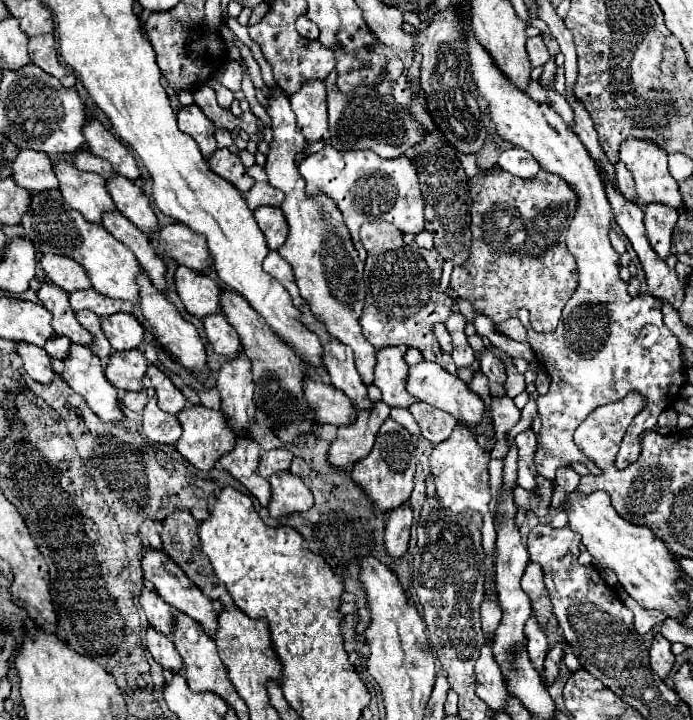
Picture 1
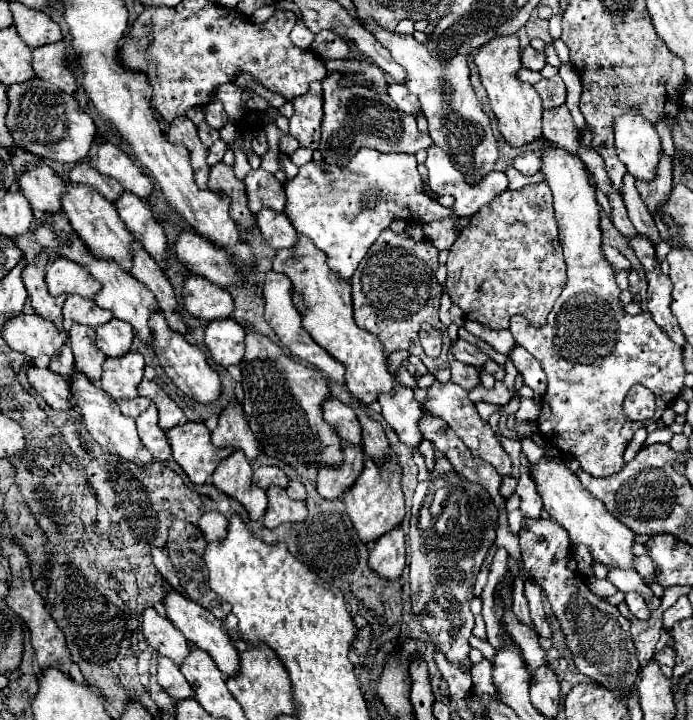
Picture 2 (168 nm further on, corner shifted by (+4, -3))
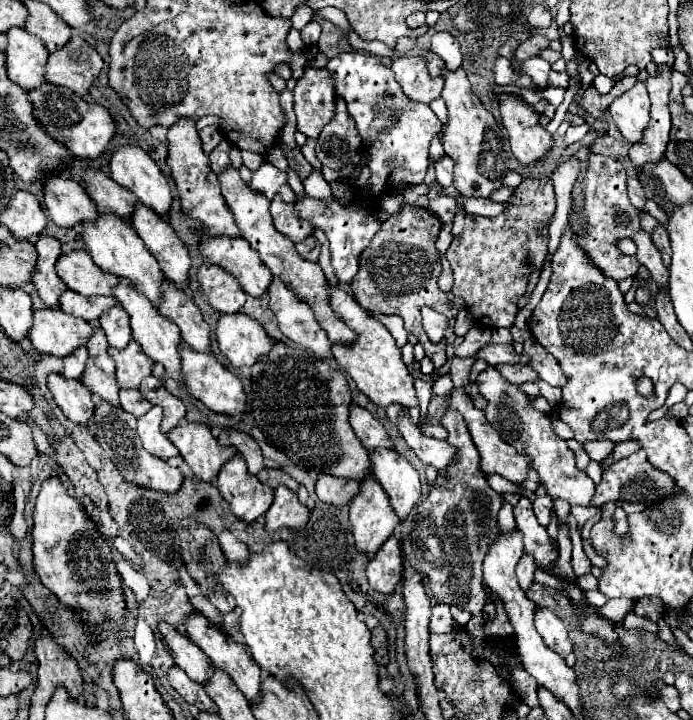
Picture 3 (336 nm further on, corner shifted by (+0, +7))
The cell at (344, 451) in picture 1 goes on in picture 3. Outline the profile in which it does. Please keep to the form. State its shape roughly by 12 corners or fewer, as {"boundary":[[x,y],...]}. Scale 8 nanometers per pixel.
{"boundary":[[319,474],[321,502],[343,506],[359,492],[359,482]]}

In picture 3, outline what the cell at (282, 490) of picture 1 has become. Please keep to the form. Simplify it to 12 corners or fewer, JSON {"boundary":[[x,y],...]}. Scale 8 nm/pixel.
{"boundary":[[279,486],[265,514],[265,528],[303,528],[309,508]]}

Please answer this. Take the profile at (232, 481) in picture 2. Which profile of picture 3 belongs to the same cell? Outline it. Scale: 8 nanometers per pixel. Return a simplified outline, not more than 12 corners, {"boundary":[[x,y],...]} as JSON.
{"boundary":[[241,454],[223,464],[217,488],[231,512],[257,520],[273,502],[247,472]]}

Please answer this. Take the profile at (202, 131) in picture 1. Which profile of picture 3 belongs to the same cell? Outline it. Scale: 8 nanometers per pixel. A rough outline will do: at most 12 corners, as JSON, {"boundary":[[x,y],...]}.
{"boundary":[[195,120],[167,132],[167,164],[181,210],[211,230],[239,236]]}

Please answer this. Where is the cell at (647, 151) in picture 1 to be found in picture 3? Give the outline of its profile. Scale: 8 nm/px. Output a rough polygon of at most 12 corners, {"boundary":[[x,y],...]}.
{"boundary":[[635,84],[609,106],[621,136],[639,144],[651,120],[647,88]]}

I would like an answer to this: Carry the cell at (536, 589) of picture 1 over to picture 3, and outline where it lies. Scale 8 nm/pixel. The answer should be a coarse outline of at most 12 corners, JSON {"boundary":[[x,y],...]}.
{"boundary":[[545,606],[535,608],[535,628],[559,656],[571,652],[565,624]]}

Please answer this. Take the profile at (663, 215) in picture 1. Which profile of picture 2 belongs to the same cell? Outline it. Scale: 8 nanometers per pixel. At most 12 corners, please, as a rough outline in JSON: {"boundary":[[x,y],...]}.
{"boundary":[[661,152],[657,178],[635,186],[649,212],[671,192],[671,158]]}

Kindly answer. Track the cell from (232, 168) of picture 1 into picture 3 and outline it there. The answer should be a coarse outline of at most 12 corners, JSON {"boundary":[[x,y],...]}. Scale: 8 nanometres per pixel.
{"boundary":[[229,166],[219,174],[235,222],[269,270],[315,314],[335,344],[349,330],[329,308],[319,264],[297,256],[253,192]]}

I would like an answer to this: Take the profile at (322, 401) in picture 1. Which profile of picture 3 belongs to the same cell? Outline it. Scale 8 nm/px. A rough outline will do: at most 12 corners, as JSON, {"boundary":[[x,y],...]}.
{"boundary":[[351,404],[349,422],[367,450],[393,448],[381,422]]}

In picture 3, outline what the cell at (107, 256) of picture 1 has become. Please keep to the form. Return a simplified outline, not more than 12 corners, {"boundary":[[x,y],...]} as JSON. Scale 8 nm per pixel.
{"boundary":[[119,278],[113,298],[143,352],[181,380],[181,334],[143,292]]}

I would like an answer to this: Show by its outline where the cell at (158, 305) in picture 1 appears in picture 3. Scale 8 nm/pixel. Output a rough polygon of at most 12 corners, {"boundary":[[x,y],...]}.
{"boundary":[[181,340],[183,384],[213,412],[245,412],[241,380]]}

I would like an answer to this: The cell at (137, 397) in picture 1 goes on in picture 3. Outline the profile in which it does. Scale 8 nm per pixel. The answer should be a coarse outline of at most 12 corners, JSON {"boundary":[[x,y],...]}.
{"boundary":[[119,390],[121,408],[143,416],[153,404],[139,390]]}

